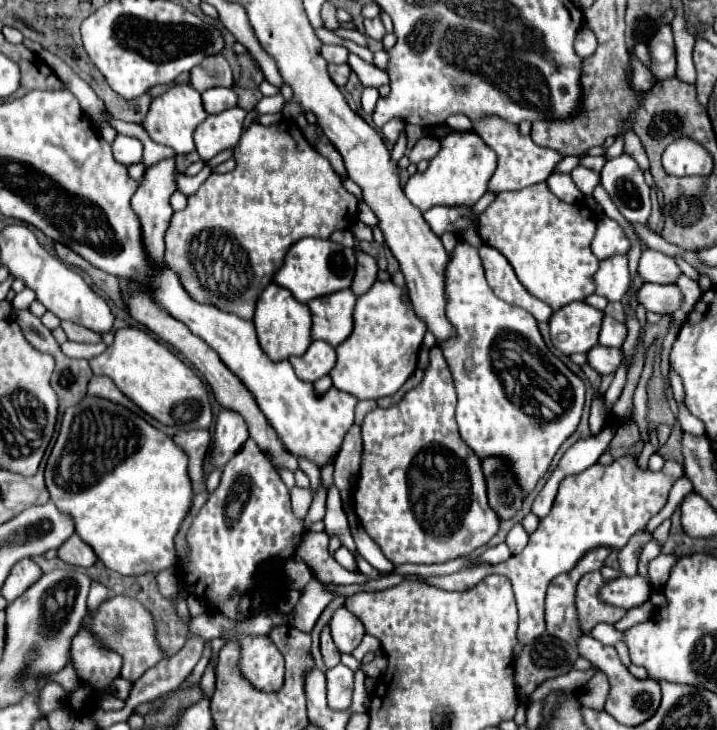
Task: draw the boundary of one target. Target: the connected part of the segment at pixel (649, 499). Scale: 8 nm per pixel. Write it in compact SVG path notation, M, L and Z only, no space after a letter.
M622 456L610 466L594 464L584 472L568 476L560 482L558 496L550 514L540 520L536 532L530 534L528 546L520 554L510 556L502 564L472 564L448 576L404 576L404 580L418 580L444 590L468 590L490 574L502 574L510 578L520 616L518 640L520 644L528 644L540 638L546 630L544 598L548 584L556 576L570 572L576 566L576 562L580 562L580 558L584 558L584 554L588 554L590 550L620 550L634 532L642 530L648 524L648 520L664 508L672 484L682 474L682 466L672 460L668 460L660 472L638 470L636 460L632 456Z

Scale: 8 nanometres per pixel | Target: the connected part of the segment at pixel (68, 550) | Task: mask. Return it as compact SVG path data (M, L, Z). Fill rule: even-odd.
M72 534L60 548L58 548L58 558L66 564L72 566L82 566L88 568L96 562L96 554L92 552L90 546L86 546L76 534Z

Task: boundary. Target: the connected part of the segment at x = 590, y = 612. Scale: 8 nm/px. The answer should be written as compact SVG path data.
M600 572L586 574L578 582L576 608L578 608L578 620L580 620L580 626L582 626L584 634L590 634L590 630L600 622L616 624L626 614L626 610L602 604L598 600L598 588L602 584L604 584L604 578L600 576Z

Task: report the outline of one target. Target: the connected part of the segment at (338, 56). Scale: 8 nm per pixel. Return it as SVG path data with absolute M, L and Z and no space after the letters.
M324 44L322 46L322 56L326 62L332 64L344 64L348 58L348 50L344 46L332 46L332 44Z

